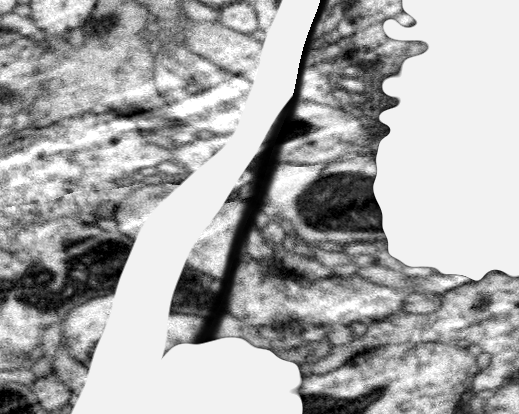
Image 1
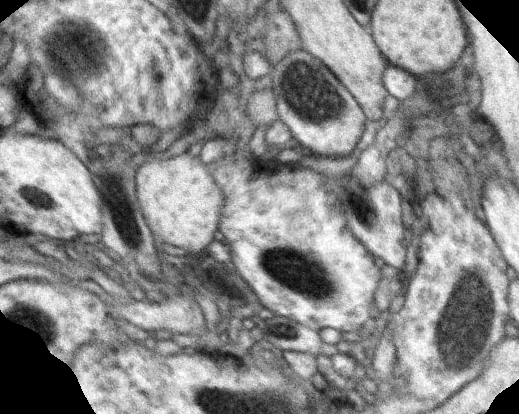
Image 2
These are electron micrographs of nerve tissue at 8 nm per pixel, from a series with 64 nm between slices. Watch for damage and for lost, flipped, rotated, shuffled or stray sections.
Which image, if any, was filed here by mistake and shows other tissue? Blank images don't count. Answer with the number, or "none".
none

